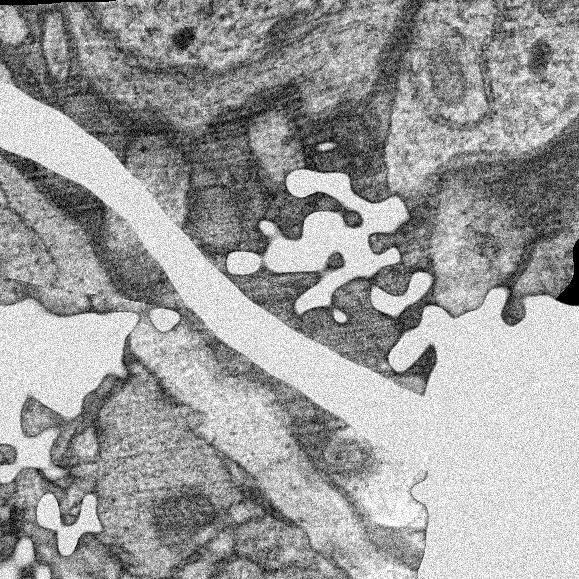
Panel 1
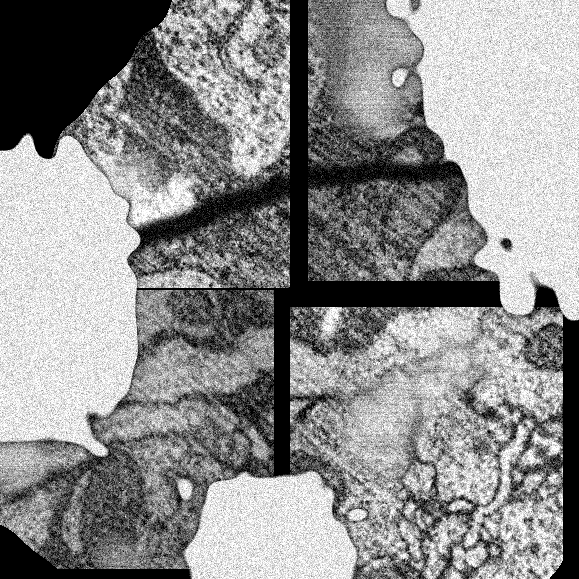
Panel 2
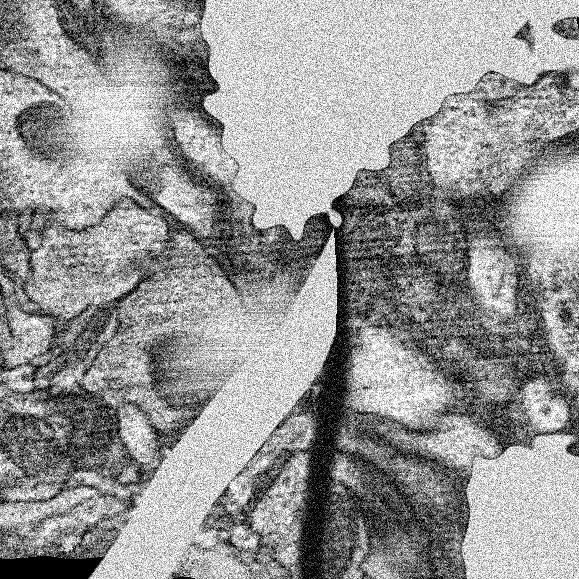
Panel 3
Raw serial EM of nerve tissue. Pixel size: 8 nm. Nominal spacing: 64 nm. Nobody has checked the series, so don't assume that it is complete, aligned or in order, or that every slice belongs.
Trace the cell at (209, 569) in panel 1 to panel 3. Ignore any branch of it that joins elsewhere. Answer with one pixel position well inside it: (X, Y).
(240, 488)

